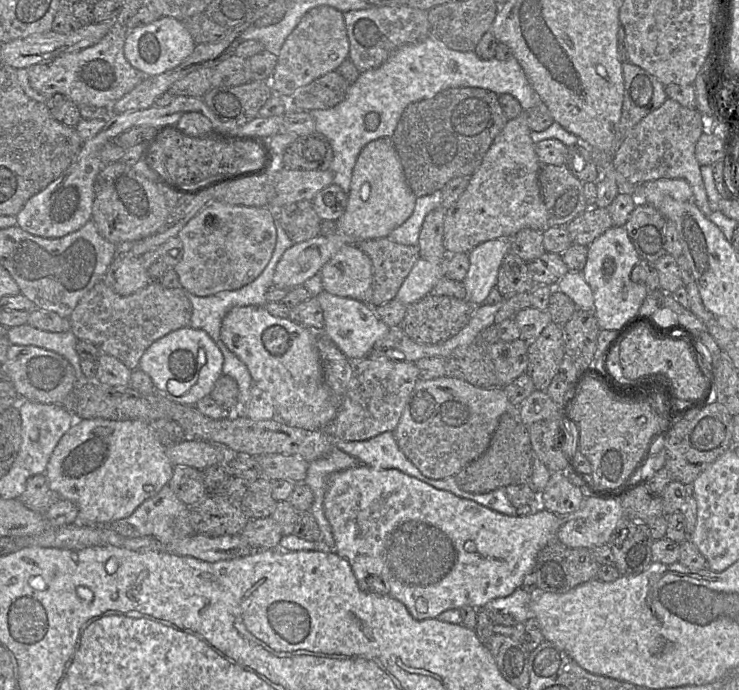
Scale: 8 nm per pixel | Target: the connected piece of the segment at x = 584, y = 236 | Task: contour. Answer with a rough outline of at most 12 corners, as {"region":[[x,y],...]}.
{"region":[[589,207],[566,225],[572,245],[589,246],[613,227],[607,208]]}

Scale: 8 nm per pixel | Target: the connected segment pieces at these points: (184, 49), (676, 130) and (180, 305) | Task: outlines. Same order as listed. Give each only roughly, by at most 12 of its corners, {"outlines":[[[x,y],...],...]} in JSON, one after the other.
{"outlines":[[[159,17],[128,32],[124,57],[146,77],[179,66],[196,43]],[[667,98],[613,165],[629,183],[685,179],[710,209],[695,146],[702,114]],[[103,280],[69,316],[78,340],[135,370],[189,327],[182,288],[127,296]]]}

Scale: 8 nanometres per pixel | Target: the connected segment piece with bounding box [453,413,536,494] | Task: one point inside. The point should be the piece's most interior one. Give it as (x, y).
(508, 460)

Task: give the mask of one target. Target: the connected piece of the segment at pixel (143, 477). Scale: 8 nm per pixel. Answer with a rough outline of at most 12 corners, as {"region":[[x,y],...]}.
{"region":[[76,420],[49,486],[79,523],[125,519],[174,465],[153,424]]}

